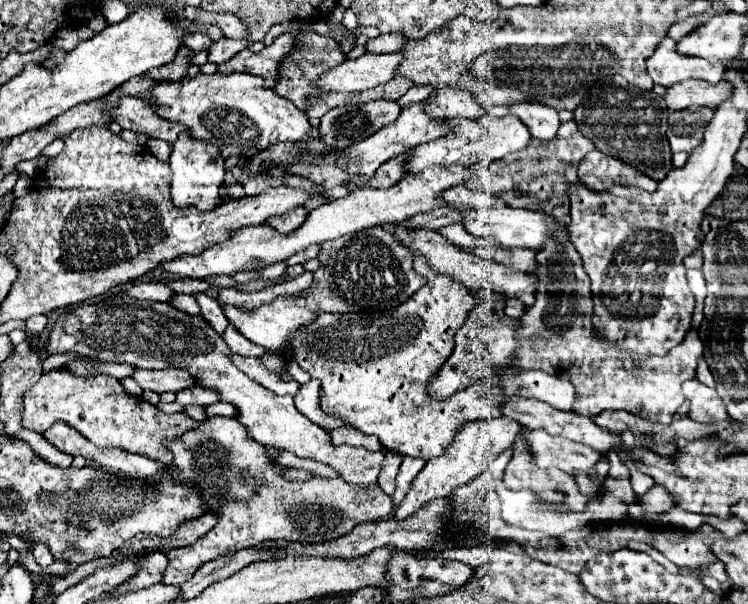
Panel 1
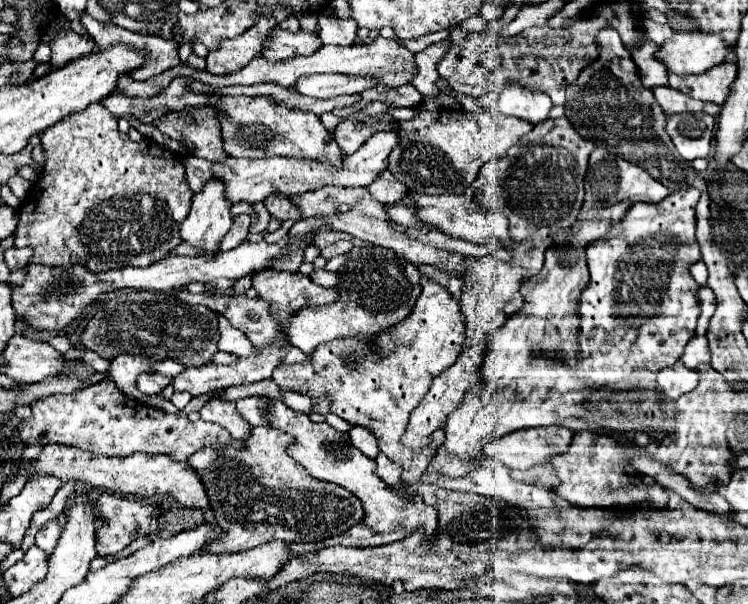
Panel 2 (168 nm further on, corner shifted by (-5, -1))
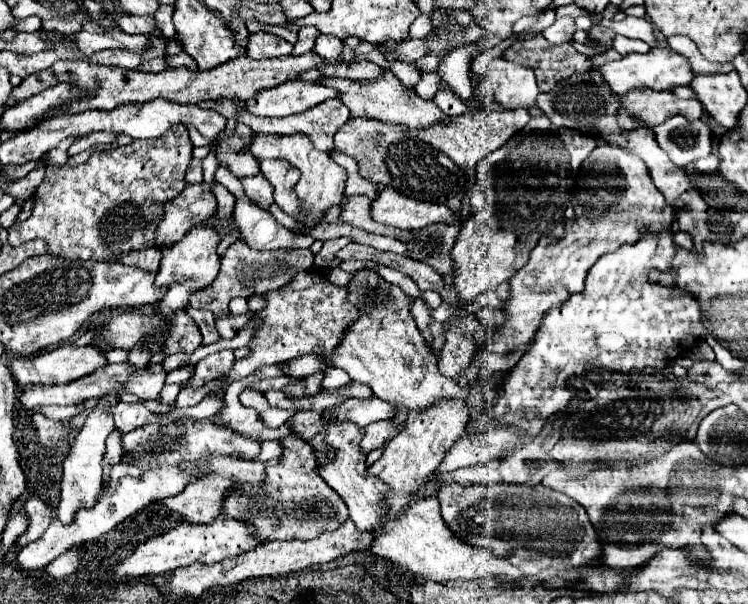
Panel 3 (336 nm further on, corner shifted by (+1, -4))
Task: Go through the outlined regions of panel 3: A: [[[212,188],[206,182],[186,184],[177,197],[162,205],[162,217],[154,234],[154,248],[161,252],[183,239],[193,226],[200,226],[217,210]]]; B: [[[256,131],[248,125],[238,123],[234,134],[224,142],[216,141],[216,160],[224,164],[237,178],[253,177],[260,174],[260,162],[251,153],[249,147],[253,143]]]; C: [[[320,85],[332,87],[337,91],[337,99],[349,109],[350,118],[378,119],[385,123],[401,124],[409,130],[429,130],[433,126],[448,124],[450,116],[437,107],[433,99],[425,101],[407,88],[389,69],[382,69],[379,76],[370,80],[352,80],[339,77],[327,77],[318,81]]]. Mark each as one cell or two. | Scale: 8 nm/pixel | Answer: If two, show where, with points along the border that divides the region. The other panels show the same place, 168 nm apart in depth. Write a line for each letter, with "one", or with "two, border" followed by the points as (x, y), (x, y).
A: one
B: one
C: one

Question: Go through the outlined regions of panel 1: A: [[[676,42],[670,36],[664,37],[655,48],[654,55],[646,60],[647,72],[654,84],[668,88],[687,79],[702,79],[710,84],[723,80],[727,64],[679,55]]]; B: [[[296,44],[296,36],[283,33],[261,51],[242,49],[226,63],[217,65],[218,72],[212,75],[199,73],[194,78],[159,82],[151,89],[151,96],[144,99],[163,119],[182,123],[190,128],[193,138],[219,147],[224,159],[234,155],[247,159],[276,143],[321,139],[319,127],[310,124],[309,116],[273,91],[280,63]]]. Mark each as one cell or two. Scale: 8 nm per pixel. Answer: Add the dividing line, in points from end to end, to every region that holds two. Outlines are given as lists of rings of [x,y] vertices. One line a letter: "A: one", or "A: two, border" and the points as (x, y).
A: one
B: two, border (217, 73), (245, 72), (257, 75), (272, 89)

